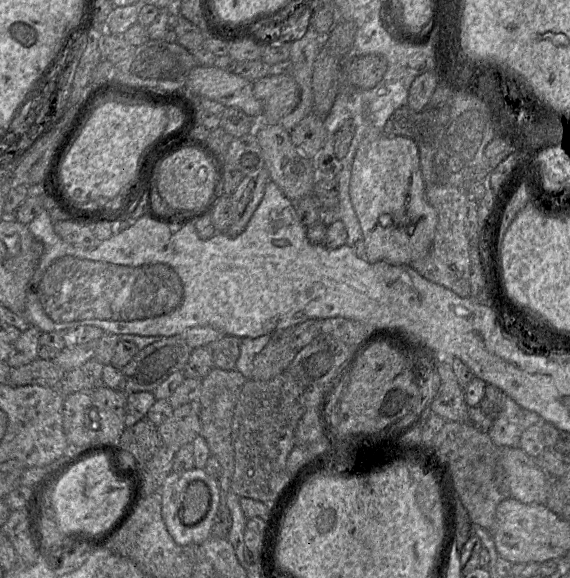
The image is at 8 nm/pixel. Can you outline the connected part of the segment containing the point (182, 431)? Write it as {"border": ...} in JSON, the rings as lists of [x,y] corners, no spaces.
{"border":[[[189,402],[175,408],[172,414],[158,426],[163,446],[179,449],[192,443],[200,435],[198,402]]]}

